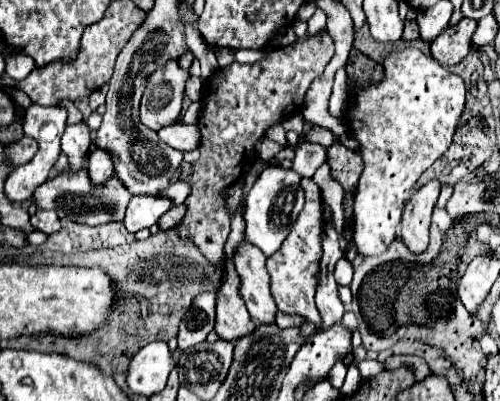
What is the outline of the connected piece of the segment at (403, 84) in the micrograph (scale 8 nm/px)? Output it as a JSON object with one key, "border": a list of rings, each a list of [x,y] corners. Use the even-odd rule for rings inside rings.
{"border":[[[403,47],[391,51],[383,59],[383,79],[369,83],[367,87],[359,89],[347,101],[347,117],[343,123],[347,125],[349,133],[359,139],[359,155],[363,157],[365,169],[357,185],[355,195],[355,221],[353,221],[353,239],[357,245],[359,255],[381,255],[387,245],[397,237],[397,227],[401,223],[401,213],[405,201],[413,193],[413,185],[421,177],[425,169],[429,169],[451,145],[455,129],[461,121],[465,111],[465,83],[459,75],[447,71],[439,61],[431,55],[425,55],[417,47]]]}

